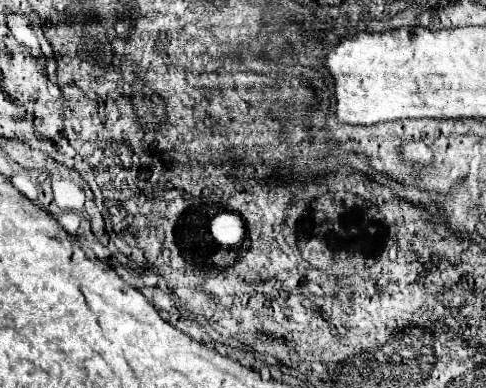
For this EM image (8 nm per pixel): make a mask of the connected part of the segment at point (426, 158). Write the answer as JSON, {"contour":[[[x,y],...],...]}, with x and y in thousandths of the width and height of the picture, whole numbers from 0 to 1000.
{"contour":[[[850,363],[842,374],[829,374],[825,399],[833,415],[850,415],[850,420],[883,420],[887,415],[887,389],[866,363]]]}

